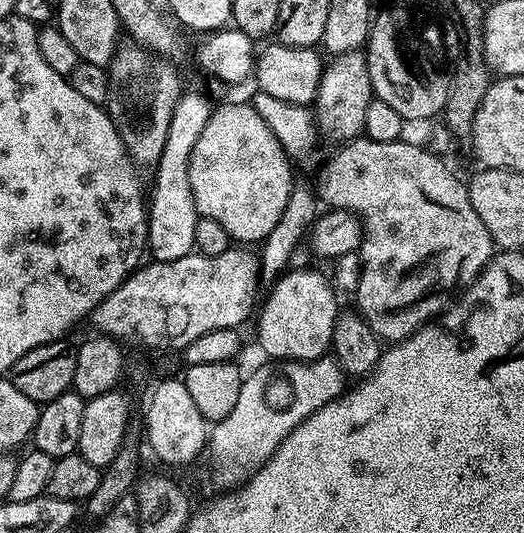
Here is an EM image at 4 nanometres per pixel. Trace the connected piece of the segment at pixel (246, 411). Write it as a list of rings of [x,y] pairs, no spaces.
[[[322,357],[312,361],[265,361],[262,367],[255,368],[250,375],[248,372],[242,378],[239,401],[235,401],[235,409],[231,409],[227,417],[212,424],[208,439],[217,443],[217,451],[221,451],[225,459],[241,459],[241,455],[245,455],[245,459],[261,459],[261,455],[271,458],[277,446],[307,416],[323,409],[323,405],[327,405],[332,399],[341,398],[347,387],[345,382],[347,376],[333,357]]]

